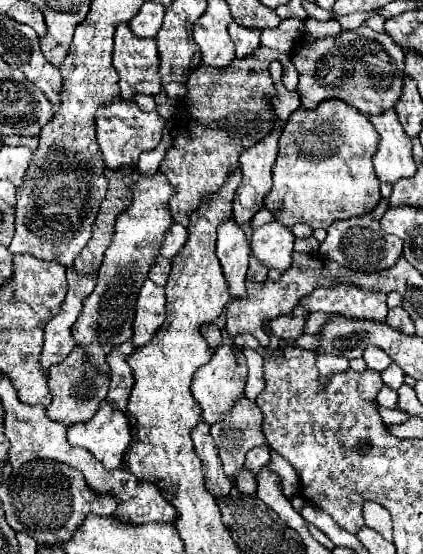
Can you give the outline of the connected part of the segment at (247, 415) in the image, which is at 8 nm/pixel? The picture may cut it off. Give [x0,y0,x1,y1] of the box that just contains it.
[212,398,266,482]

